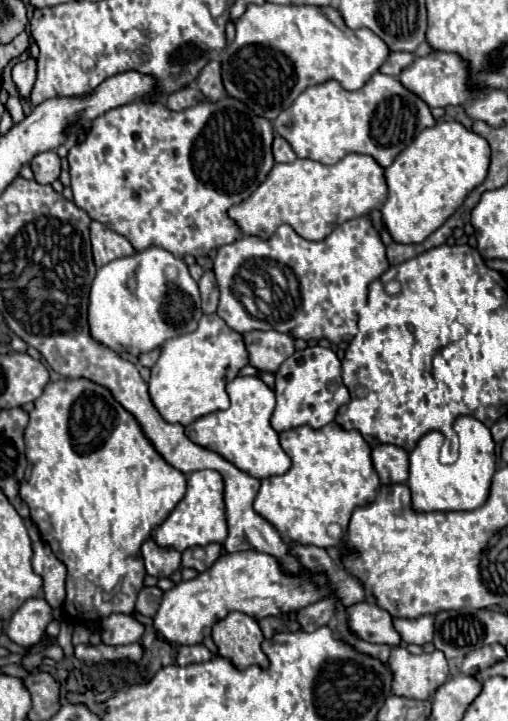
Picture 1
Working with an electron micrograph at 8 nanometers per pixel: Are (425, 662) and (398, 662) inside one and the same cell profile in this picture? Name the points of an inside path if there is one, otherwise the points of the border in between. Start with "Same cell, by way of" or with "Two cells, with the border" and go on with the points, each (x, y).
Same cell, by way of (412, 661)

